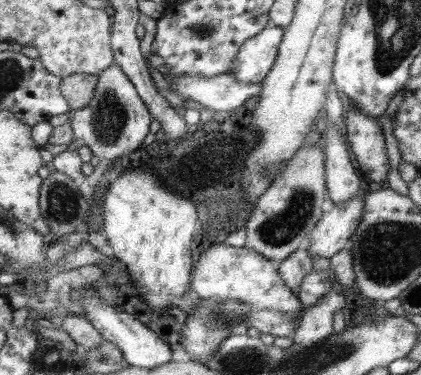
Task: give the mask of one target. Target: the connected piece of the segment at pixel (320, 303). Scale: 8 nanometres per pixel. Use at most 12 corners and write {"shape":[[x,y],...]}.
{"shape":[[332,287],[305,307],[294,342],[309,347],[334,333],[333,315],[347,305]]}

